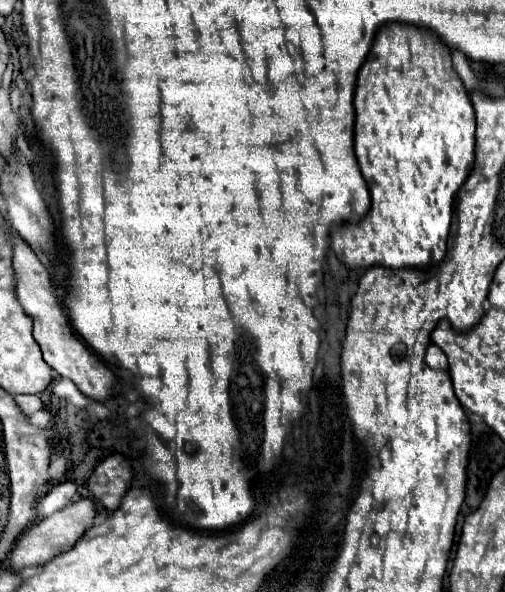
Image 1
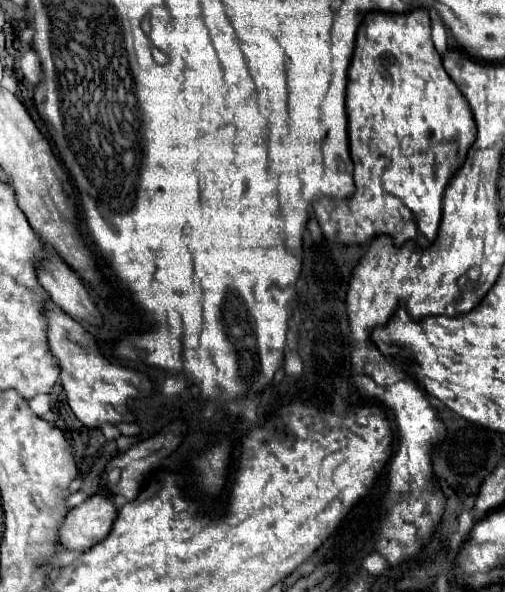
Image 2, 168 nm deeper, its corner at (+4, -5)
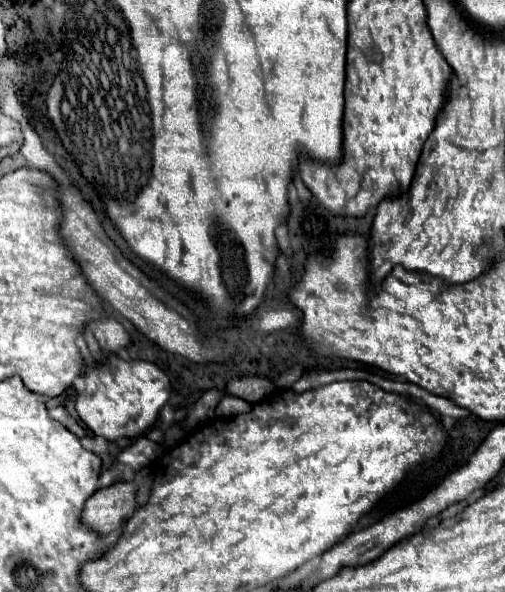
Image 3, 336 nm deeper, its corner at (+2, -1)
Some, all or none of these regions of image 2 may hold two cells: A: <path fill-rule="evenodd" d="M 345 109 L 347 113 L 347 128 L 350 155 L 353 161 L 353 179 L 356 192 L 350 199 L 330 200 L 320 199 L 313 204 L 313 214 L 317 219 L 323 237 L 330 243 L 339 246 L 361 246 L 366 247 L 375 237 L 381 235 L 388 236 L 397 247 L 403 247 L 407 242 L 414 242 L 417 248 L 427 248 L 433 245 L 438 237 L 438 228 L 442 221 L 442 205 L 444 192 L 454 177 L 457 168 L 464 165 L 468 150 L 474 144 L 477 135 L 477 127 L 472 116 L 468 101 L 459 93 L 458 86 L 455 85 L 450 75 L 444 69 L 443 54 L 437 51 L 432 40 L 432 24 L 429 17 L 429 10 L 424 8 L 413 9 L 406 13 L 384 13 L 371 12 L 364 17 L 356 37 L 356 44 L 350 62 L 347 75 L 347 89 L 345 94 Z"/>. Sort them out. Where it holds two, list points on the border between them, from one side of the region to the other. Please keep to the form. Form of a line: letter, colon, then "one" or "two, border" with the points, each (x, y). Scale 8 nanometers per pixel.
A: one

